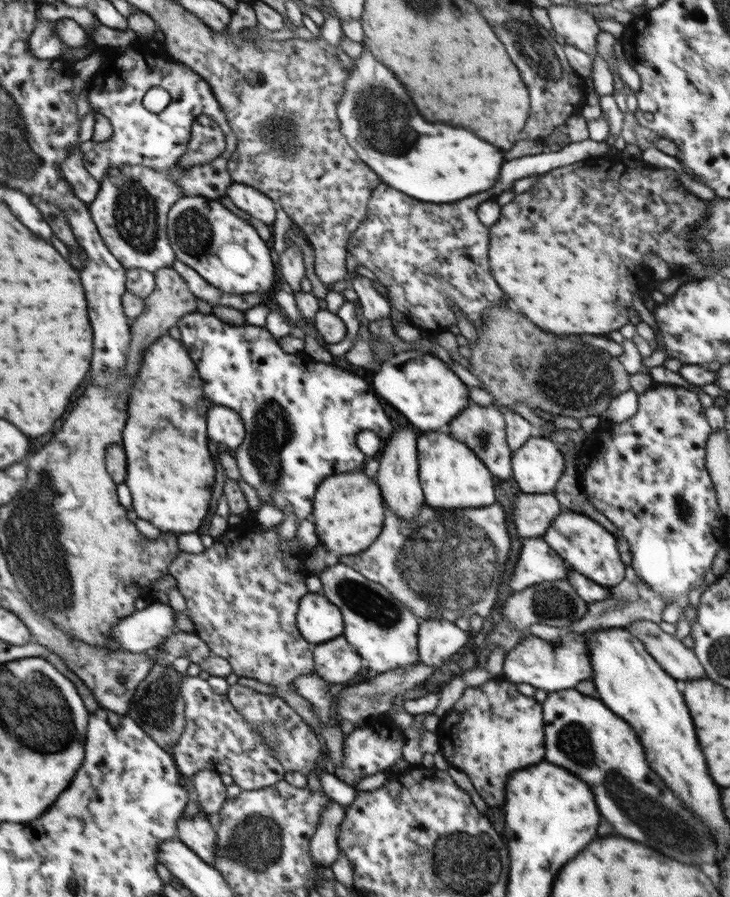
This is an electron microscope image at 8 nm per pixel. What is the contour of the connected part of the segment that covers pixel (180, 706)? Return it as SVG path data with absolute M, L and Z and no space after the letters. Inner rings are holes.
M163 661L156 662L150 674L147 674L138 685L129 702L128 715L131 719L168 754L174 752L173 748L179 742L187 724L185 719L186 702L180 694L181 680L185 676L184 673L176 672L171 662L170 664L165 664Z

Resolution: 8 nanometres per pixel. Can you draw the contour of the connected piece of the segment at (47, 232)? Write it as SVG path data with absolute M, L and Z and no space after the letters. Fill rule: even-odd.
M8 188L4 192L4 202L10 202L10 206L14 206L14 214L18 214L18 218L22 218L22 222L26 222L26 226L30 226L30 230L34 230L34 234L38 234L40 238L46 238L46 240L52 238L50 226L42 220L40 210L30 202L30 198L26 194L22 194L20 190Z

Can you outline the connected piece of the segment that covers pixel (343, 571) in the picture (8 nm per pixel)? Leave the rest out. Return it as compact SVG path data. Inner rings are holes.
M340 562L327 566L318 574L323 586L323 595L342 613L342 635L357 653L368 661L369 669L379 675L394 669L406 669L419 660L417 634L420 620L403 606L402 602L395 600L388 589Z

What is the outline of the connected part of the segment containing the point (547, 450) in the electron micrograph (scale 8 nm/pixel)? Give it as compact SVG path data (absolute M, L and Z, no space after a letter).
M536 432L521 447L514 452L511 466L522 493L554 492L565 469L560 446Z

